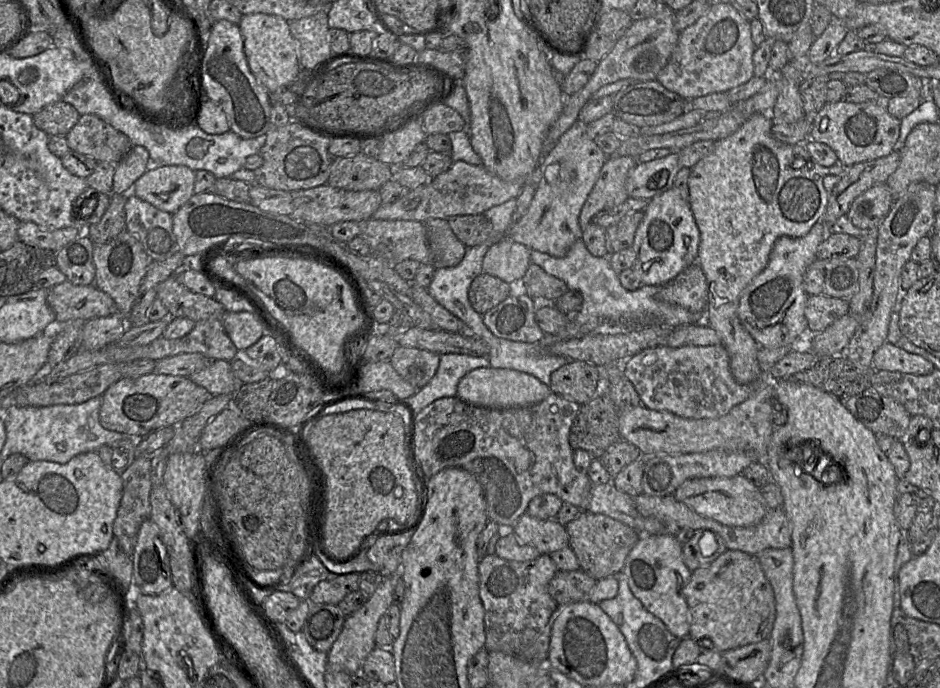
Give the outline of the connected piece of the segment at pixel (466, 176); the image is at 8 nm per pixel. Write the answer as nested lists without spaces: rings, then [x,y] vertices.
[[[455,161],[451,167],[434,177],[429,184],[406,191],[392,203],[382,204],[373,214],[377,220],[413,220],[426,222],[457,215],[483,214],[486,210],[516,198],[522,184],[509,182],[493,175],[483,165]]]

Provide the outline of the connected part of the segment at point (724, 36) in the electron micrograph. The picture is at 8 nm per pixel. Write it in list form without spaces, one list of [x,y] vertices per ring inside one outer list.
[[[713,1],[707,13],[679,32],[677,46],[656,80],[669,91],[685,99],[713,93],[726,93],[754,77],[752,56],[755,49],[756,46],[751,38],[750,21],[743,18],[729,3]]]

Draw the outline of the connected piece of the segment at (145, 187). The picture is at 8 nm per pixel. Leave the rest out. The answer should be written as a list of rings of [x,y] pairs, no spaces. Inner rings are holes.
[[[151,166],[134,183],[130,194],[174,214],[194,195],[194,184],[195,171],[187,166]]]

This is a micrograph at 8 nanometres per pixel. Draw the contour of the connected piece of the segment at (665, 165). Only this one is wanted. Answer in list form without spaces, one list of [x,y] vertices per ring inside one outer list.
[[[677,153],[649,162],[638,162],[626,179],[628,197],[651,200],[672,189],[680,168]]]

